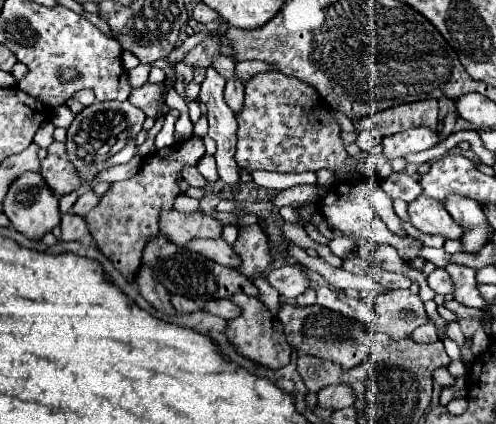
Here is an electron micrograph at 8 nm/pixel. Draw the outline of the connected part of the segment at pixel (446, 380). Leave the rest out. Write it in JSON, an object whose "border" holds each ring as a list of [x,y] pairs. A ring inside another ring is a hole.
{"border":[[[444,367],[436,369],[436,373],[433,373],[432,378],[435,382],[442,385],[442,387],[452,387],[452,385],[456,383],[454,377],[452,377]]]}

